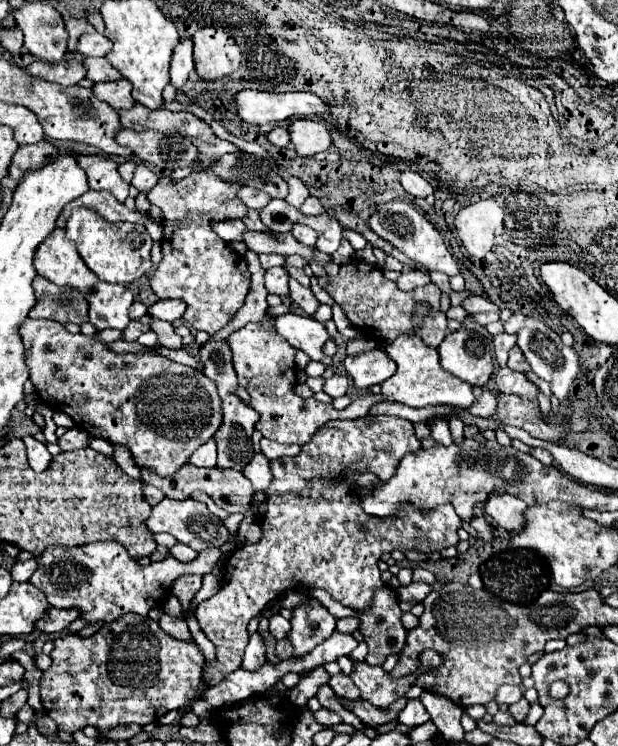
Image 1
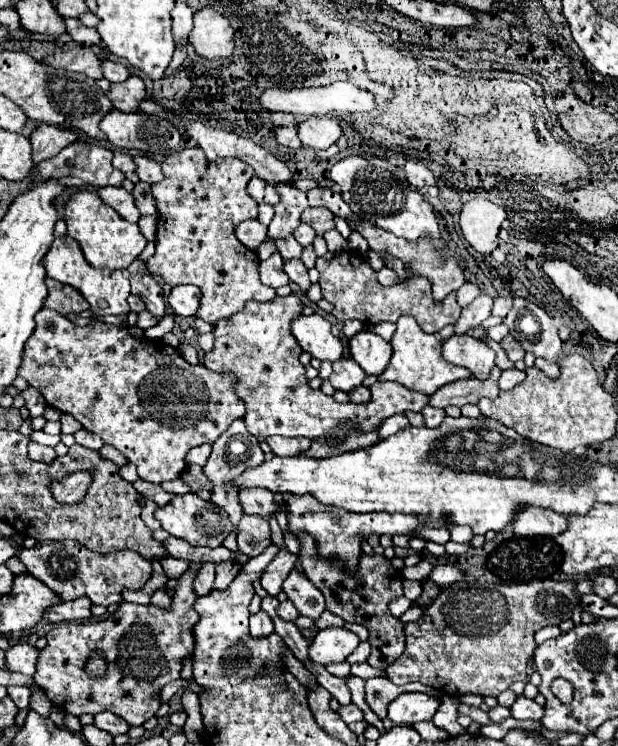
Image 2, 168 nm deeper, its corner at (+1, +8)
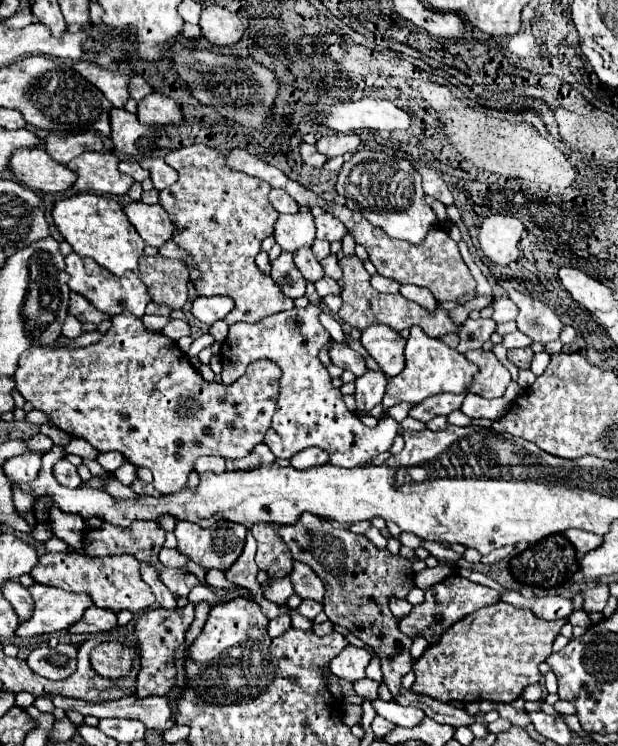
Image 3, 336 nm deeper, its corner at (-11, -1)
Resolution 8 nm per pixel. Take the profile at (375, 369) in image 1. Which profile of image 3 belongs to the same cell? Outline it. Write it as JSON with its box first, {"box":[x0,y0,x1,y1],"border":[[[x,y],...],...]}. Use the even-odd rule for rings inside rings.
{"box":[360,325,406,377],"border":[[[368,325],[360,337],[362,347],[382,367],[386,377],[394,377],[404,369],[404,345],[406,339],[398,331],[384,325]]]}

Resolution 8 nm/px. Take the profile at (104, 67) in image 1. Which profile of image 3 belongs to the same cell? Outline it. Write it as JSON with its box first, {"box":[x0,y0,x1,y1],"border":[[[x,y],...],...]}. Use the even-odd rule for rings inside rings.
{"box":[130,75,152,101],"border":[[[136,75],[136,77],[132,77],[130,79],[130,97],[132,99],[136,99],[136,101],[142,101],[146,95],[150,95],[152,93],[152,87],[140,77],[140,75]]]}

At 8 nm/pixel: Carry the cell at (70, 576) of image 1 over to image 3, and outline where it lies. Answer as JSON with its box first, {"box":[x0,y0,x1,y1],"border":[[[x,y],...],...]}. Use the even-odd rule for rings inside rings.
{"box":[30,553,154,611],"border":[[[46,553],[40,557],[38,565],[32,569],[30,577],[36,583],[60,587],[72,593],[88,593],[96,607],[118,611],[144,611],[154,605],[154,593],[140,577],[140,563],[128,555],[114,557],[82,557],[80,553]]]}

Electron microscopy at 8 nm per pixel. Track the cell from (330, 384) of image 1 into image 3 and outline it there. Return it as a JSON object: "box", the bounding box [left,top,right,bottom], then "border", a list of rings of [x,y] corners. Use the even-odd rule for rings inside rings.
{"box":[356,371,386,411],"border":[[[368,371],[364,377],[356,379],[356,405],[358,411],[370,411],[376,407],[386,391],[386,375],[380,371]]]}

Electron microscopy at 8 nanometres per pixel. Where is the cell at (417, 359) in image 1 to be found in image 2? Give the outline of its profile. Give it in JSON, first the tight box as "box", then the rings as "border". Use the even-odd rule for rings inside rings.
{"box":[378,316,472,396],"border":[[[400,316],[396,326],[398,328],[396,328],[392,340],[390,340],[394,354],[392,354],[390,366],[378,376],[378,380],[400,382],[402,386],[406,386],[410,390],[416,390],[416,392],[422,392],[422,394],[430,396],[432,392],[436,392],[438,388],[442,388],[446,384],[452,384],[452,382],[458,382],[458,380],[466,380],[466,378],[472,376],[466,368],[446,362],[442,358],[440,340],[434,334],[422,332],[422,328],[418,326],[418,322],[412,316]]]}

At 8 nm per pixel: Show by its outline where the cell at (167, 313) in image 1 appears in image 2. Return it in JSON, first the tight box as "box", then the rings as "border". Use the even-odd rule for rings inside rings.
{"box":[168,286,200,316],"border":[[[174,286],[168,294],[168,304],[178,316],[194,316],[200,300],[200,290],[196,286]]]}

